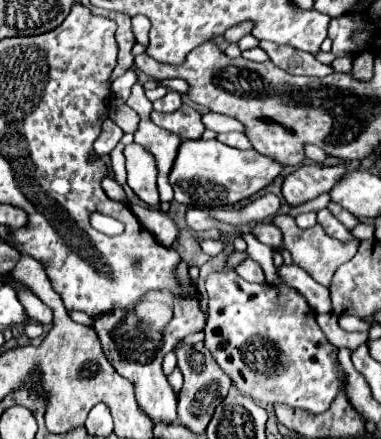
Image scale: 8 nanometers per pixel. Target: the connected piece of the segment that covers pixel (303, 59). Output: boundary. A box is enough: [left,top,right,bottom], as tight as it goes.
[259,40,333,76]

